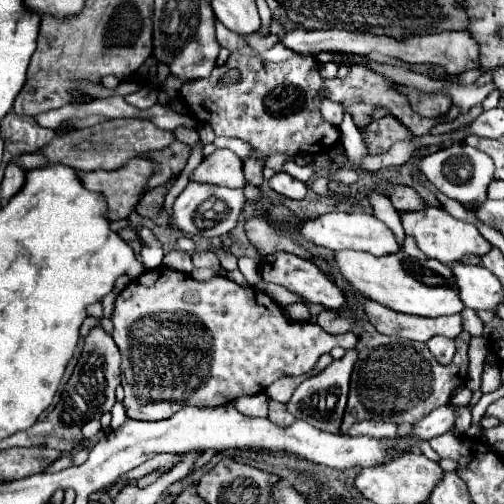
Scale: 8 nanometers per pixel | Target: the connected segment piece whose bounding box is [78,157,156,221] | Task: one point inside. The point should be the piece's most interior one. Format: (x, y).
(123, 188)

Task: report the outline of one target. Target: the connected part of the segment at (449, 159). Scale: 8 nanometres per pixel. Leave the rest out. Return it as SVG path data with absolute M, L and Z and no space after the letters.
M454 143L448 149L440 149L420 161L422 173L428 177L428 181L446 197L456 199L460 203L472 205L476 209L482 201L488 199L488 185L494 179L494 161L490 155L466 145L466 143Z

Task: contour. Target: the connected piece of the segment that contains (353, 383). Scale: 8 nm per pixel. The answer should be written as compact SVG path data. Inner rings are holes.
M462 331L456 341L456 355L450 365L440 365L428 347L418 341L408 341L402 337L386 337L386 335L370 335L360 333L358 335L358 361L352 371L350 379L350 397L348 397L348 411L344 413L342 431L350 429L350 425L356 425L364 419L376 419L376 421L392 421L392 423L414 423L422 417L426 417L436 407L450 401L450 395L456 387L466 383L466 369L468 369L468 343L470 333ZM460 369L462 369L462 381L460 381ZM372 381L384 381L384 383L372 383Z

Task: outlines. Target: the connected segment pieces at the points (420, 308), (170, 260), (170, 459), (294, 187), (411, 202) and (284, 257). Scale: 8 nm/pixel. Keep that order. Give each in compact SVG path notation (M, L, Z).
M406 235L405 251L390 253L386 257L374 257L372 253L352 251L346 249L334 255L340 275L350 285L352 291L360 293L366 299L372 299L388 309L398 313L410 313L420 317L440 317L440 315L454 315L464 309L464 303L458 297L458 287L454 283L454 275L448 265L442 265L434 259L418 259L418 273L416 273L416 257L418 252L415 239Z
M184 251L166 253L164 259L162 259L162 265L170 267L170 269L176 269L176 271L182 271L182 273L190 273L194 269L194 265L190 261L190 255L184 253Z
M162 453L162 455L156 455L156 457L152 457L150 461L146 461L146 463L142 463L140 467L136 467L136 469L132 469L130 473L126 473L120 481L130 481L130 479L138 479L138 477L144 477L144 475L148 475L148 473L152 473L152 471L156 471L156 469L164 469L164 467L168 467L168 469L172 469L172 465L176 465L178 461L182 459L182 455L168 455L168 453Z
M284 171L276 173L276 175L268 181L268 185L270 185L276 193L280 193L280 195L284 195L284 197L290 197L290 199L304 199L304 197L306 197L306 185L304 185L302 181L298 181L298 179L294 179L292 175L284 173Z
M396 185L396 199L394 207L398 211L422 211L426 209L426 201L408 185Z
M278 253L264 257L264 263L260 267L262 271L262 279L268 283L276 283L286 287L290 293L306 299L308 303L320 303L326 309L340 309L344 305L344 293L310 261L310 259L302 259L302 257L294 257L292 253Z

